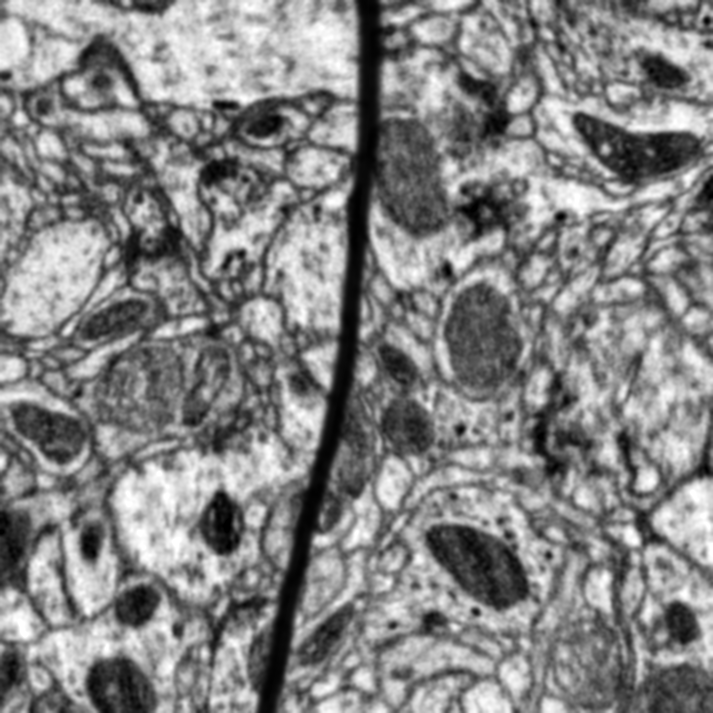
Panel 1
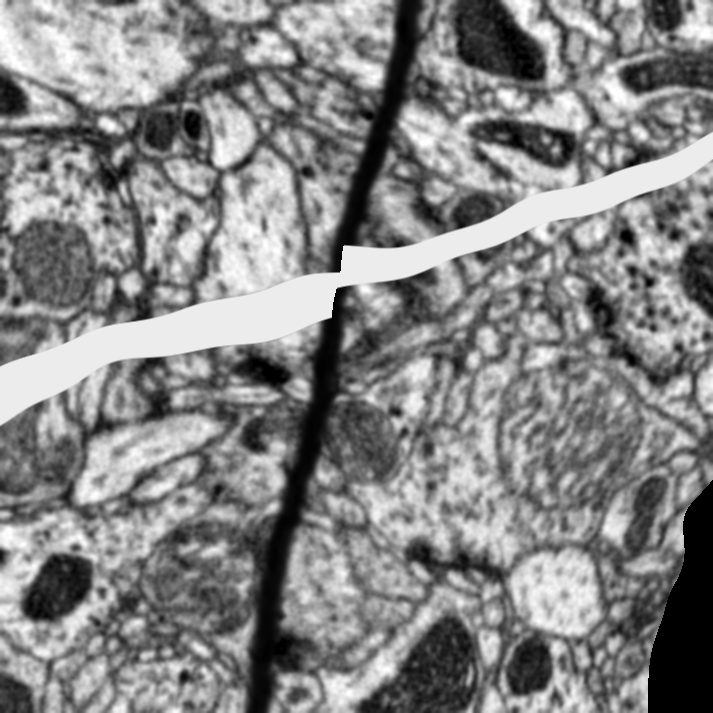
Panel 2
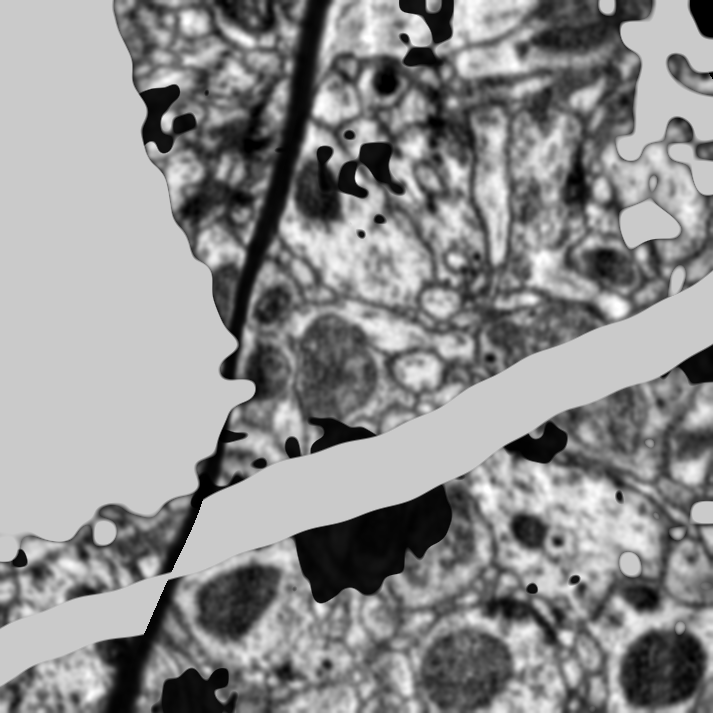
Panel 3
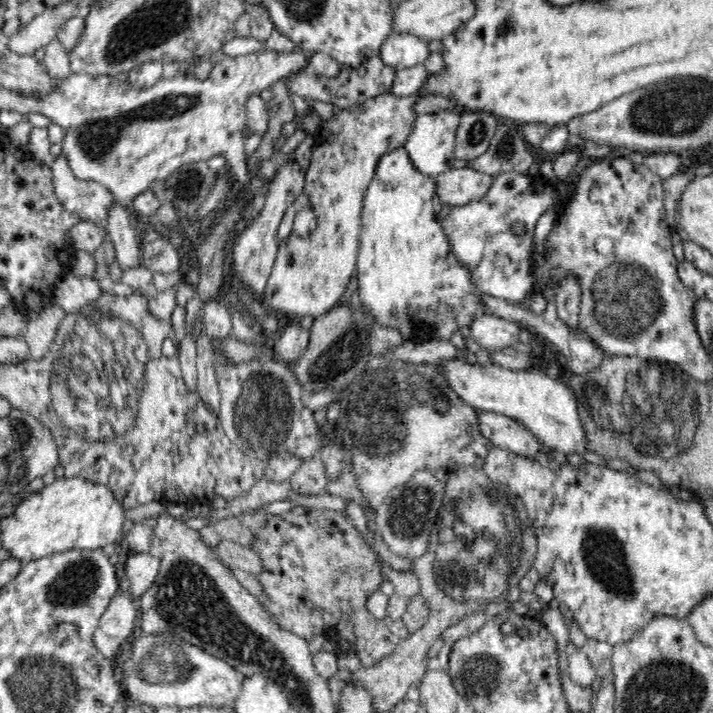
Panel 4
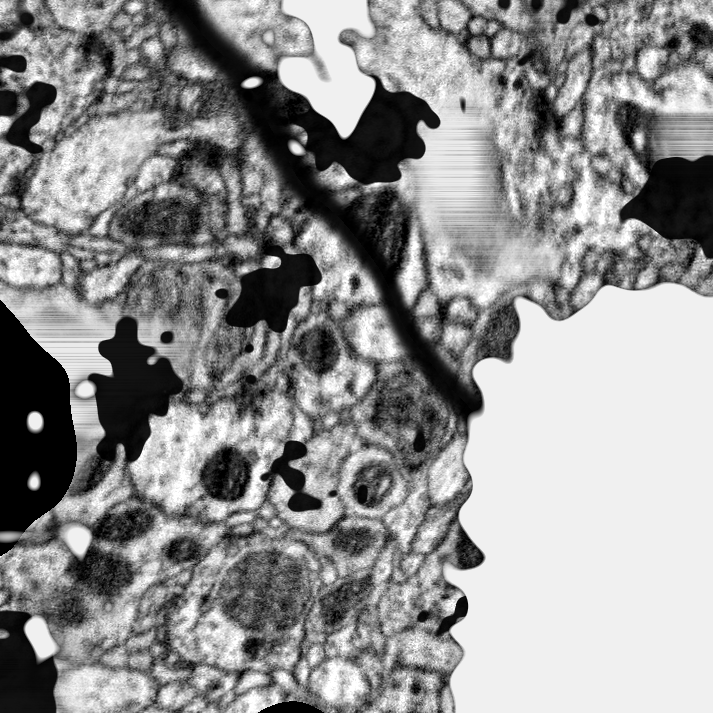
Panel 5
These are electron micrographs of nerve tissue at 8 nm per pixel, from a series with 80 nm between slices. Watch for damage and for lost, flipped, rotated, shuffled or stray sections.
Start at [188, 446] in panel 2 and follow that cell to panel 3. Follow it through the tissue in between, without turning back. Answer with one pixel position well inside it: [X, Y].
[393, 333]

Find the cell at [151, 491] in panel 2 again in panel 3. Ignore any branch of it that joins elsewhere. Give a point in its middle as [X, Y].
[419, 370]

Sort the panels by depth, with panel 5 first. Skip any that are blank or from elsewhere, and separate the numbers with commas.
5, 1, 3, 4, 2

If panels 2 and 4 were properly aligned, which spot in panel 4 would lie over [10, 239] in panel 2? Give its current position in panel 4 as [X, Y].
[670, 280]

